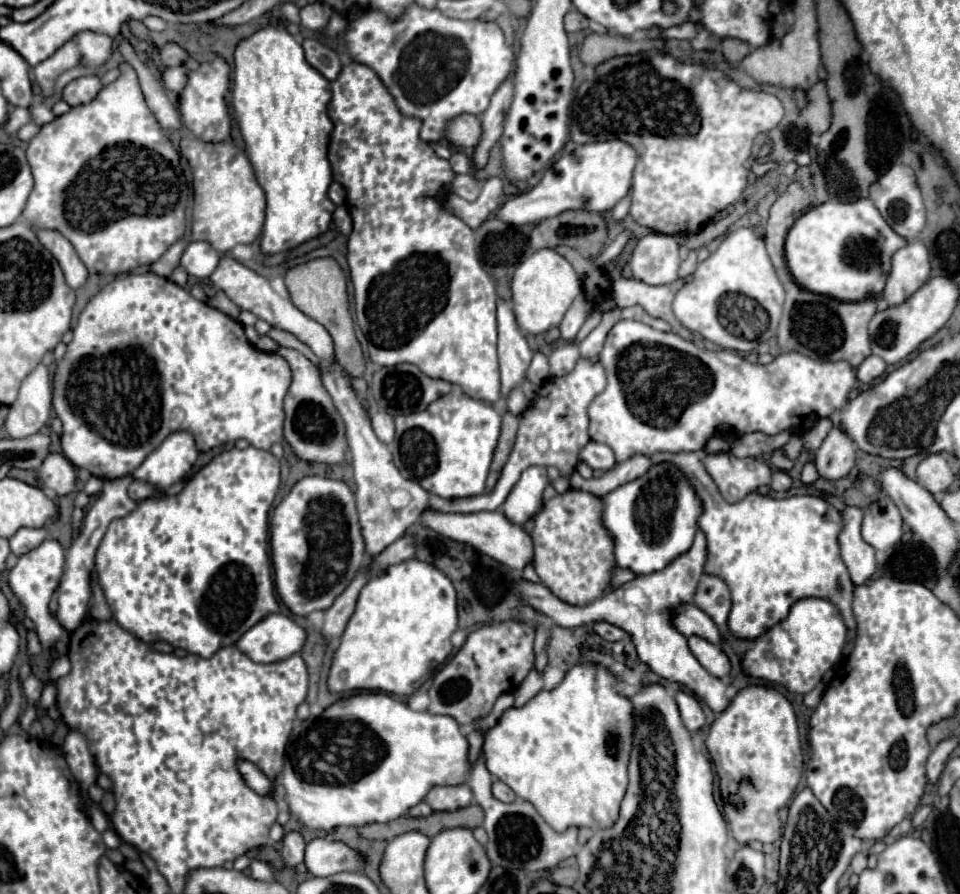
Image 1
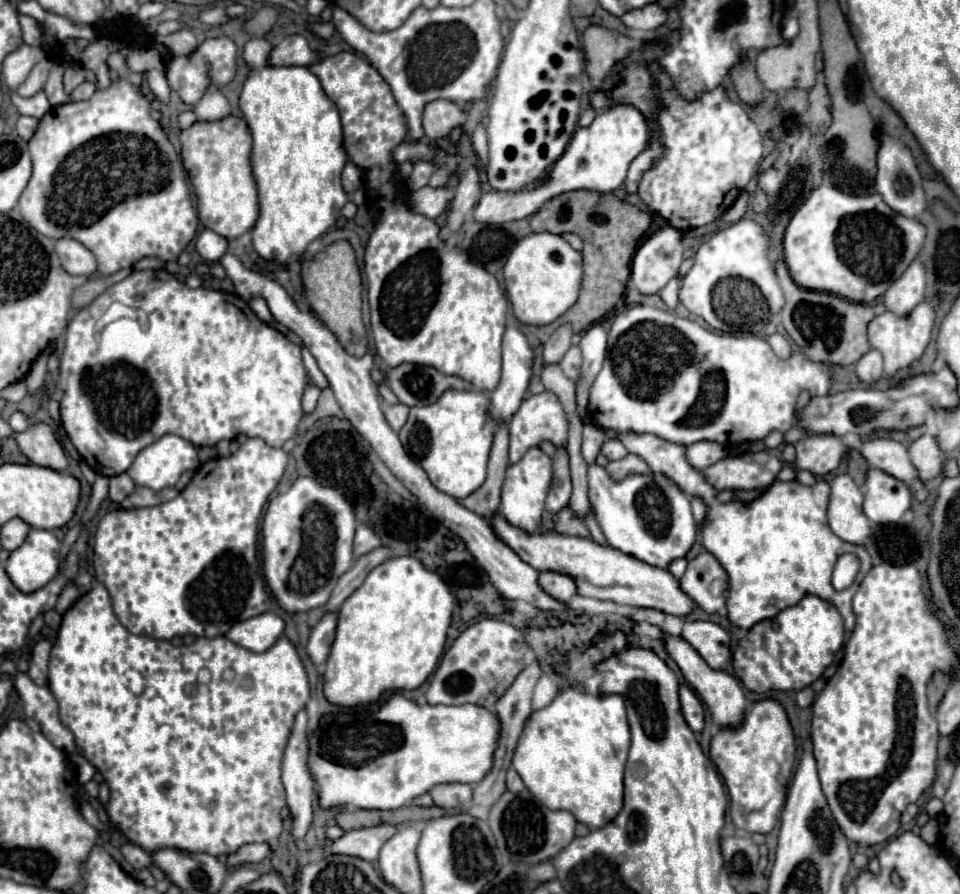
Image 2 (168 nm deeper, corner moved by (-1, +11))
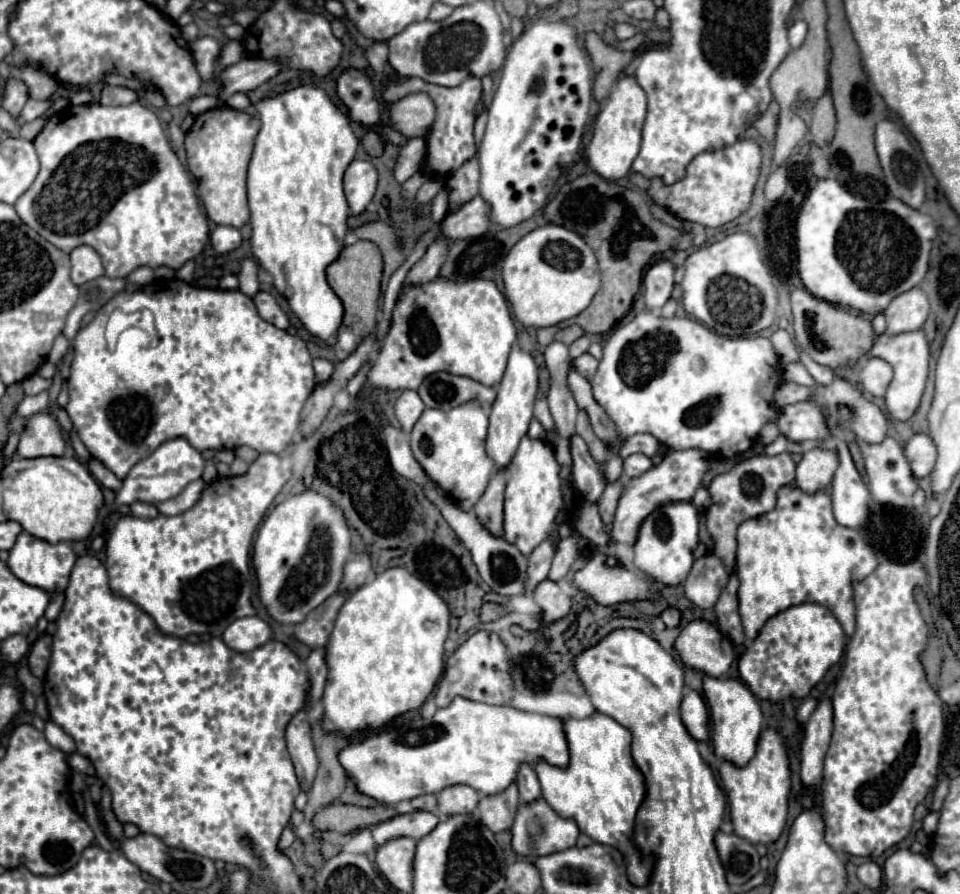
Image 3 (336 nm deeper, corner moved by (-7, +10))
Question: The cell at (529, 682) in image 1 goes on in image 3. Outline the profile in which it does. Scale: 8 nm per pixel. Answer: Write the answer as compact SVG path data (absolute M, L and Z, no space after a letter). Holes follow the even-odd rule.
M538 799L534 803L520 803L520 809L516 813L516 819L514 819L514 825L510 831L512 831L514 851L528 859L570 849L576 845L576 839L580 833L578 825L572 819L560 817L544 799Z

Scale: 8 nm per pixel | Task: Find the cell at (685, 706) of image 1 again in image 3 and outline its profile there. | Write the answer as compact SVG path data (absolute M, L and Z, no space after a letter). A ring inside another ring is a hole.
M690 691L680 705L680 715L682 723L686 725L688 733L696 741L708 741L710 739L710 727L708 727L708 709L704 699L700 699L700 693Z

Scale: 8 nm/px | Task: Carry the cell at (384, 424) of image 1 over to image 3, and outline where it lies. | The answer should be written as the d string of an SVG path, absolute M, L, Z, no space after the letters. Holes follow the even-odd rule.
M402 391L402 395L396 401L396 417L398 417L404 433L410 433L410 429L414 427L414 423L418 421L418 417L422 415L424 409L426 409L426 405L422 403L422 399L418 397L416 391Z

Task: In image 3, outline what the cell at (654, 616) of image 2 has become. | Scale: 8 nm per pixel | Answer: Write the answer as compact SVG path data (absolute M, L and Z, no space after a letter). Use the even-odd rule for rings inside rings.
M668 607L668 609L662 613L662 619L664 619L666 627L678 627L678 625L680 625L680 619L682 619L682 613L680 613L676 607Z

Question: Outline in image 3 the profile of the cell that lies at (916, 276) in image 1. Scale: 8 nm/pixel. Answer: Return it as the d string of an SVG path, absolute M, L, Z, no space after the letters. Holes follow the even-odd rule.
M914 287L902 295L898 295L888 309L886 315L886 333L898 335L908 331L918 331L924 327L924 321L928 317L930 303L926 293L920 287Z

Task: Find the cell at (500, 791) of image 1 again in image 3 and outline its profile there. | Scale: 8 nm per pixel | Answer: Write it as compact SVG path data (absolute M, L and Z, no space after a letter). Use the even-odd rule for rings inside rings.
M530 765L520 767L516 783L518 783L518 789L520 789L520 799L522 801L536 801L538 797L542 797L540 781L538 781L538 777L536 777L536 773Z

